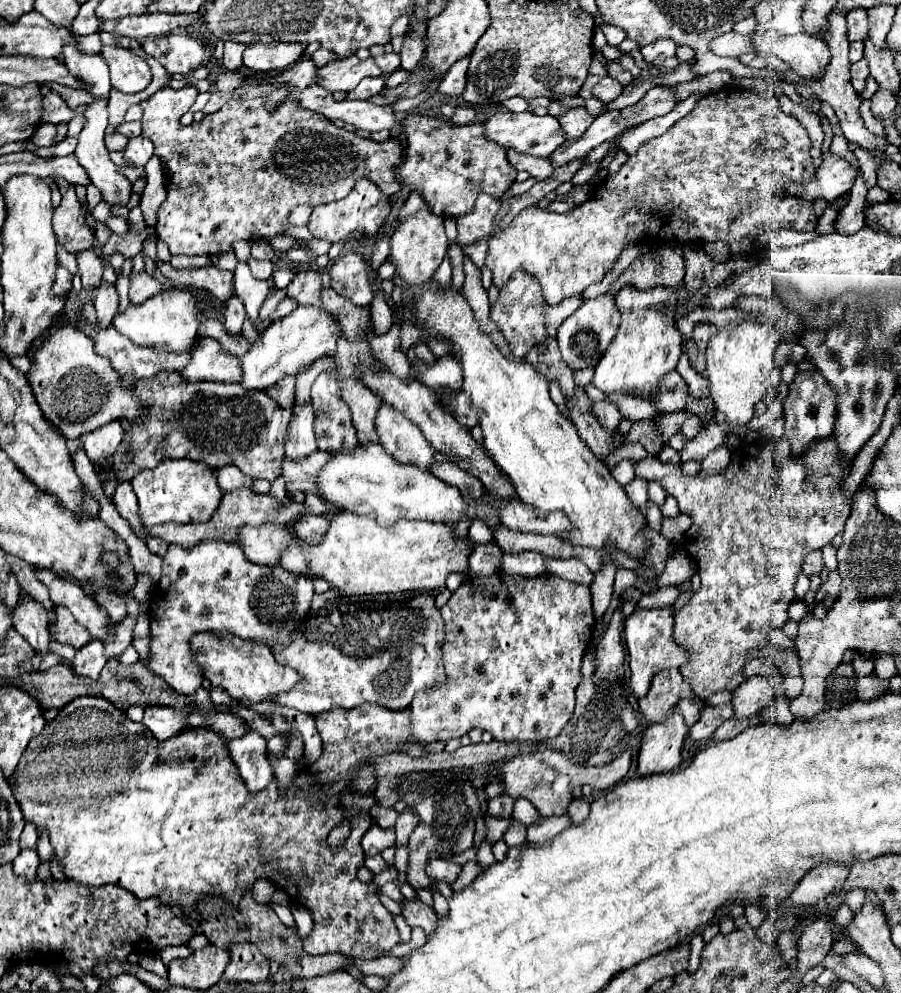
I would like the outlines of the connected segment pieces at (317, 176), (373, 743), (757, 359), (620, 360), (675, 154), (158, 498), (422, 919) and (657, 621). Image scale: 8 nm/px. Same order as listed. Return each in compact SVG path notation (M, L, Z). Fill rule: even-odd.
M300 59L286 71L270 75L266 79L268 83L294 85L290 99L280 103L276 113L268 113L264 109L264 99L234 97L220 111L204 117L200 123L182 127L180 117L194 105L194 99L198 95L194 87L184 87L180 91L162 87L148 101L140 103L144 107L142 137L150 139L156 145L154 153L162 159L166 177L170 179L168 199L158 211L156 233L158 239L168 243L172 255L218 255L230 251L236 239L252 241L280 235L282 231L292 227L288 223L288 213L296 205L320 205L344 199L352 191L356 179L362 179L364 175L388 195L394 195L402 189L398 169L404 163L404 147L396 137L378 143L350 133L344 127L336 127L320 113L308 111L298 105L296 93L300 93L300 89L308 87L310 83L316 83L316 69L318 67L314 65L314 61Z
M80 697L80 699L74 699L68 707L62 707L58 717L54 721L50 721L42 733L38 737L34 737L30 743L28 743L28 749L24 751L24 757L20 759L14 775L10 777L10 785L14 789L14 797L16 801L20 803L20 809L24 813L24 819L34 823L36 827L42 827L42 829L48 829L50 833L50 839L52 839L52 847L64 867L64 873L68 879L72 881L80 881L88 887L100 887L100 885L118 885L118 887L124 887L128 889L130 893L134 893L138 899L148 899L148 897L158 897L164 905L168 907L174 907L178 905L192 921L200 921L200 913L196 911L196 901L202 897L202 895L208 895L208 893L216 893L216 895L224 895L224 899L228 899L232 905L236 905L240 901L240 897L252 889L254 881L264 877L268 881L272 881L278 889L286 889L290 891L292 887L296 887L296 893L300 895L300 905L304 905L312 919L314 919L314 929L308 937L302 939L302 947L304 947L304 953L308 955L324 955L324 953L332 953L332 951L340 951L344 955L350 955L350 957L358 957L358 959L376 959L380 957L384 951L390 951L400 939L398 939L398 929L394 925L394 917L390 915L390 911L380 903L378 899L378 887L374 883L362 883L358 881L356 873L358 869L364 865L364 851L362 851L362 837L364 833L372 827L372 817L366 813L366 811L356 811L356 809L342 809L340 805L340 797L342 793L350 791L350 793L358 793L358 795L370 795L376 791L376 773L374 773L374 757L382 757L382 755L390 755L390 753L398 753L398 751L404 751L404 745L406 743L412 743L412 745L418 745L412 731L410 731L410 711L404 709L404 711L390 711L390 709L384 709L376 703L366 703L366 705L358 705L354 709L340 709L340 707L334 707L330 711L324 711L316 715L316 728L322 740L322 755L312 765L304 768L304 771L300 771L292 781L290 781L290 787L286 789L286 793L280 793L280 787L278 787L278 781L272 779L262 791L258 793L252 793L246 783L242 783L242 777L238 775L238 767L234 765L234 761L230 759L230 753L228 753L228 739L224 739L222 735L218 735L216 731L212 731L210 727L190 727L186 729L184 733L168 739L166 743L160 743L152 737L152 733L148 733L148 729L144 729L142 723L134 723L126 717L124 711L116 709L108 699L104 697ZM348 819L350 825L352 825L352 833L348 837L348 841L342 845L342 847L336 847L332 849L328 843L326 843L326 837L328 833L332 831L332 827L336 827L340 821Z
M744 321L718 331L718 335L708 343L706 371L710 381L710 397L716 405L716 411L724 413L726 423L744 427L754 417L754 405L768 391L766 381L774 369L774 353L780 341L782 337L776 329L756 321Z
M632 285L616 293L616 307L622 315L622 325L596 365L594 385L604 393L650 393L658 389L658 381L676 369L682 353L682 335L676 329L676 293L668 287L638 291Z
M722 87L718 91L712 91L708 95L704 95L696 107L686 115L682 117L680 121L676 121L664 135L660 137L654 137L646 143L642 143L638 147L638 151L620 167L618 173L606 177L602 181L602 185L598 187L598 195L592 195L588 201L584 201L582 205L574 207L572 211L564 213L564 215L558 215L558 213L550 213L550 211L542 211L538 207L528 207L524 209L508 229L496 233L490 243L488 243L488 257L486 257L486 267L494 273L494 285L496 287L502 287L506 285L506 281L510 279L510 275L516 271L516 269L524 269L528 271L530 275L534 275L540 285L542 285L542 291L544 291L544 297L550 305L556 305L560 303L562 299L566 297L572 297L572 295L580 295L588 285L592 283L598 283L604 279L604 275L608 271L612 271L612 265L618 261L620 253L630 247L630 245L640 245L640 243L652 243L656 239L662 239L662 241L680 241L680 243L712 243L712 241L722 241L730 247L731 255L754 255L758 247L755 246L755 241L765 231L774 231L774 229L794 229L794 231L814 231L816 229L816 223L818 223L818 217L814 215L814 209L812 209L812 201L806 201L806 199L800 199L800 197L794 197L788 193L788 187L792 183L796 185L806 185L814 179L814 165L812 165L812 157L810 157L810 137L806 133L806 129L792 117L792 115L786 115L782 109L780 109L780 103L774 95L774 91L748 91L748 89L738 89L738 87Z
M162 461L154 469L140 471L132 479L132 487L140 501L140 519L144 527L160 523L206 523L216 511L222 489L216 483L216 471L202 461Z
M406 901L404 909L404 919L410 927L422 927L426 933L434 933L436 929L436 913L432 907L424 905L422 901Z
M636 609L630 617L624 621L624 643L628 647L630 657L630 687L636 697L644 697L650 689L650 681L656 673L664 669L680 669L684 663L688 663L688 651L672 639L674 629L674 617L672 609Z

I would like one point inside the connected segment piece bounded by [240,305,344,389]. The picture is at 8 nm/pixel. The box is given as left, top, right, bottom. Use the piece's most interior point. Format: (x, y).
(289, 345)

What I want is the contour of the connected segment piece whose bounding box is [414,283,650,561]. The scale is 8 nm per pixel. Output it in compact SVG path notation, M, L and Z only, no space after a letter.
M426 283L416 291L420 299L414 303L418 323L430 333L452 341L452 355L462 361L464 369L462 389L470 395L472 405L484 413L480 421L484 447L510 477L518 497L534 507L540 517L562 511L572 523L572 529L560 535L562 541L594 549L610 543L640 561L650 549L648 539L642 535L648 527L646 517L632 505L610 469L592 457L572 421L560 415L548 395L548 381L532 365L514 357L508 359L498 351L492 339L480 331L460 289L452 289L452 285L442 289L436 283Z

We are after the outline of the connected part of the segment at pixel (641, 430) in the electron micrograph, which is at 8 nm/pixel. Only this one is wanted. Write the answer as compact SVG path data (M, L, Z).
M634 421L626 443L640 443L650 455L656 455L662 449L662 441L658 439L658 433L652 429L650 421Z

